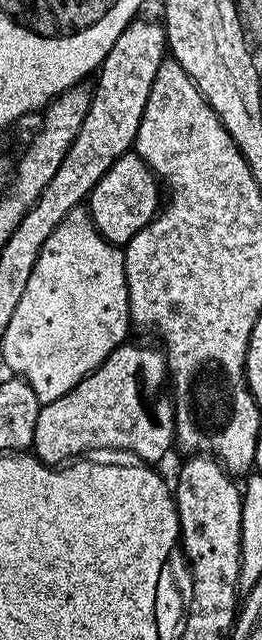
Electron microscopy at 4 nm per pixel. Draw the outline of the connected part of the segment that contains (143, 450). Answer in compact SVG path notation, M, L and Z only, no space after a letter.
M124 342L118 348L114 348L109 354L109 358L102 364L98 370L91 372L83 379L80 384L73 386L73 390L69 390L69 394L65 394L61 398L57 398L57 402L49 402L42 405L37 414L37 430L33 430L33 452L45 464L52 466L63 466L68 462L74 461L76 458L82 457L84 454L91 454L94 448L128 448L132 452L132 457L138 458L143 462L155 462L151 460L159 460L167 451L170 450L171 444L176 443L175 439L175 409L173 407L172 397L169 395L169 373L167 370L167 357L158 347L142 348L139 344L131 344L132 342Z

